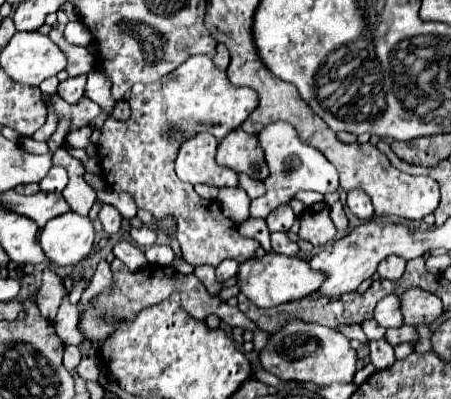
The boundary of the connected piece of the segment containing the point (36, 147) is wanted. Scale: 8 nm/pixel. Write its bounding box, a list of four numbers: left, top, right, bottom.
[21,138,49,154]

